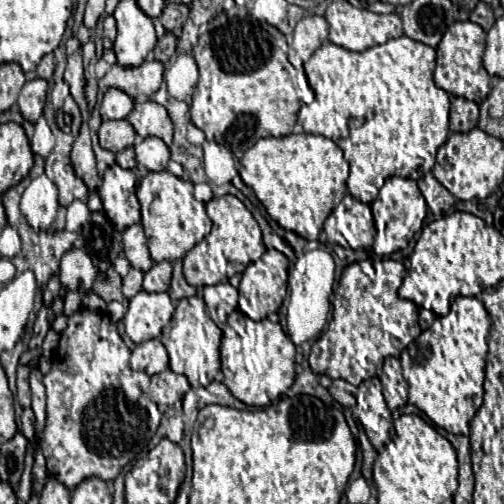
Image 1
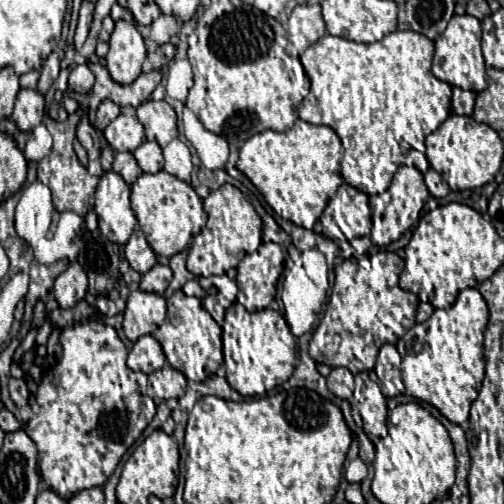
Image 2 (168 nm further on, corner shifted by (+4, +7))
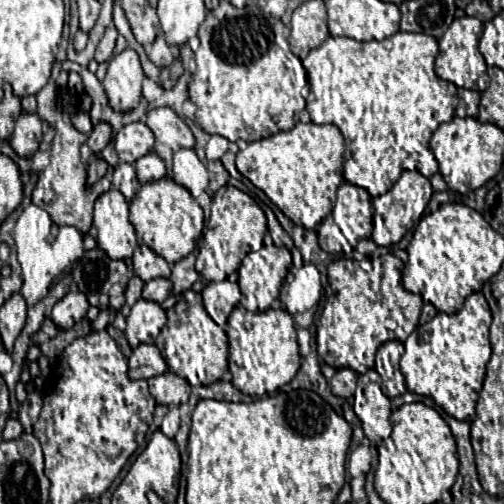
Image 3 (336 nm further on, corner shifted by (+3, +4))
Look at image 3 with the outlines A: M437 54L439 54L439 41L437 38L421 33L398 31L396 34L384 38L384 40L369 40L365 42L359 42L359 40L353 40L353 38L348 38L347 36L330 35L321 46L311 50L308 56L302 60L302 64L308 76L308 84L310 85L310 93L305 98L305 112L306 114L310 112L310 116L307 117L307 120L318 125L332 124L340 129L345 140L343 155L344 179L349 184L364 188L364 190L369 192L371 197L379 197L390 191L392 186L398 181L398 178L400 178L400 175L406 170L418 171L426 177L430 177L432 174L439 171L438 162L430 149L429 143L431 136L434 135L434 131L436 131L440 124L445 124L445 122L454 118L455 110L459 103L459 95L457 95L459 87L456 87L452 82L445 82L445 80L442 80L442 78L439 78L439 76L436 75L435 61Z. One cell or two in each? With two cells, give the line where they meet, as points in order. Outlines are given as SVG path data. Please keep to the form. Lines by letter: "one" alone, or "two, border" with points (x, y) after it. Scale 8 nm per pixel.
A: one

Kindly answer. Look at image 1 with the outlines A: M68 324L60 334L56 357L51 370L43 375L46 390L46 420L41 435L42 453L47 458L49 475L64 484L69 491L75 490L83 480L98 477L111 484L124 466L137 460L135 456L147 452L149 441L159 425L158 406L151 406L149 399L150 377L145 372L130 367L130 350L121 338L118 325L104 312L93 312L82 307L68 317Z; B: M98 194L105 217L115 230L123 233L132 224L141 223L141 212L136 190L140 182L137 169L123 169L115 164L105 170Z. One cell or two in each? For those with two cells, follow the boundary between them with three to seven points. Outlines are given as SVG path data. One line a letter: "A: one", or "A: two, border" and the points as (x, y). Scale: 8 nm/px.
A: one
B: one

